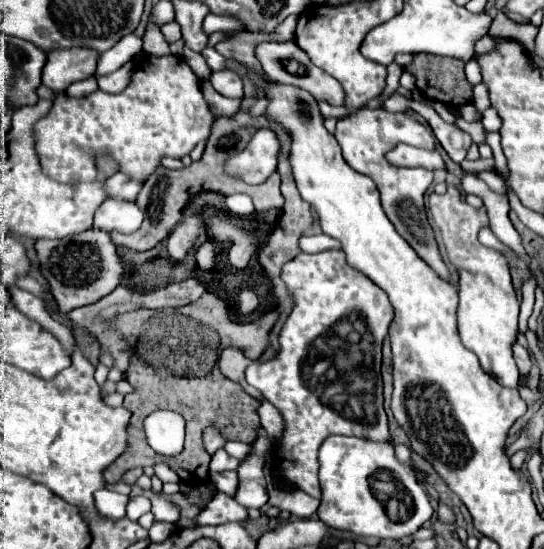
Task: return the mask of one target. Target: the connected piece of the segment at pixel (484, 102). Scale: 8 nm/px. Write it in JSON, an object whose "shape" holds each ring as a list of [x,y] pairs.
{"shape":[[[478,84],[474,86],[474,96],[472,96],[472,104],[476,108],[478,114],[482,114],[488,106],[490,106],[490,100],[488,100],[488,90],[484,88],[484,84]]]}

